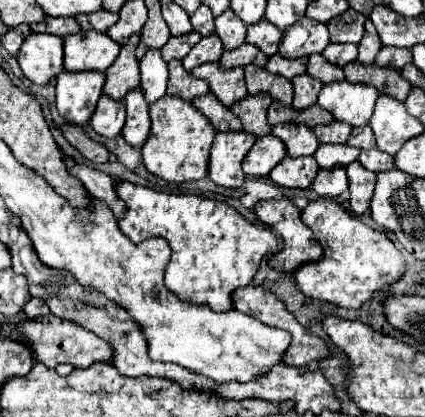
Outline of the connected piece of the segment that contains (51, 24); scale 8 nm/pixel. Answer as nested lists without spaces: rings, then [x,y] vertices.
[[[46,16],[44,22],[32,24],[30,28],[32,28],[32,32],[48,32],[48,34],[54,34],[60,38],[70,36],[80,30],[80,26],[74,18],[50,18],[50,16]]]

